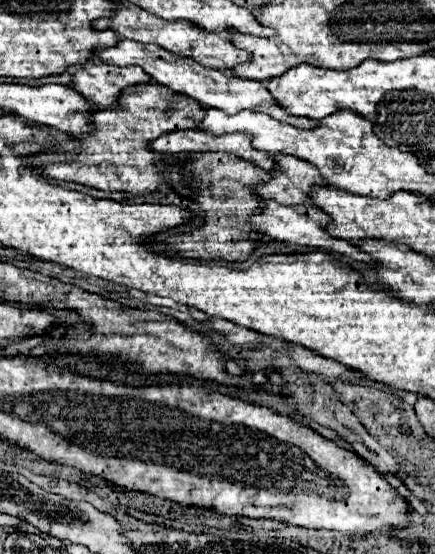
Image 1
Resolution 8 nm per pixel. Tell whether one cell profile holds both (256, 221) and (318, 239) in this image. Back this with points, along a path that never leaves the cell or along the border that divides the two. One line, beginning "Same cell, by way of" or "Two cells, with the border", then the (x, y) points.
Same cell, by way of (282, 231), (291, 226)

